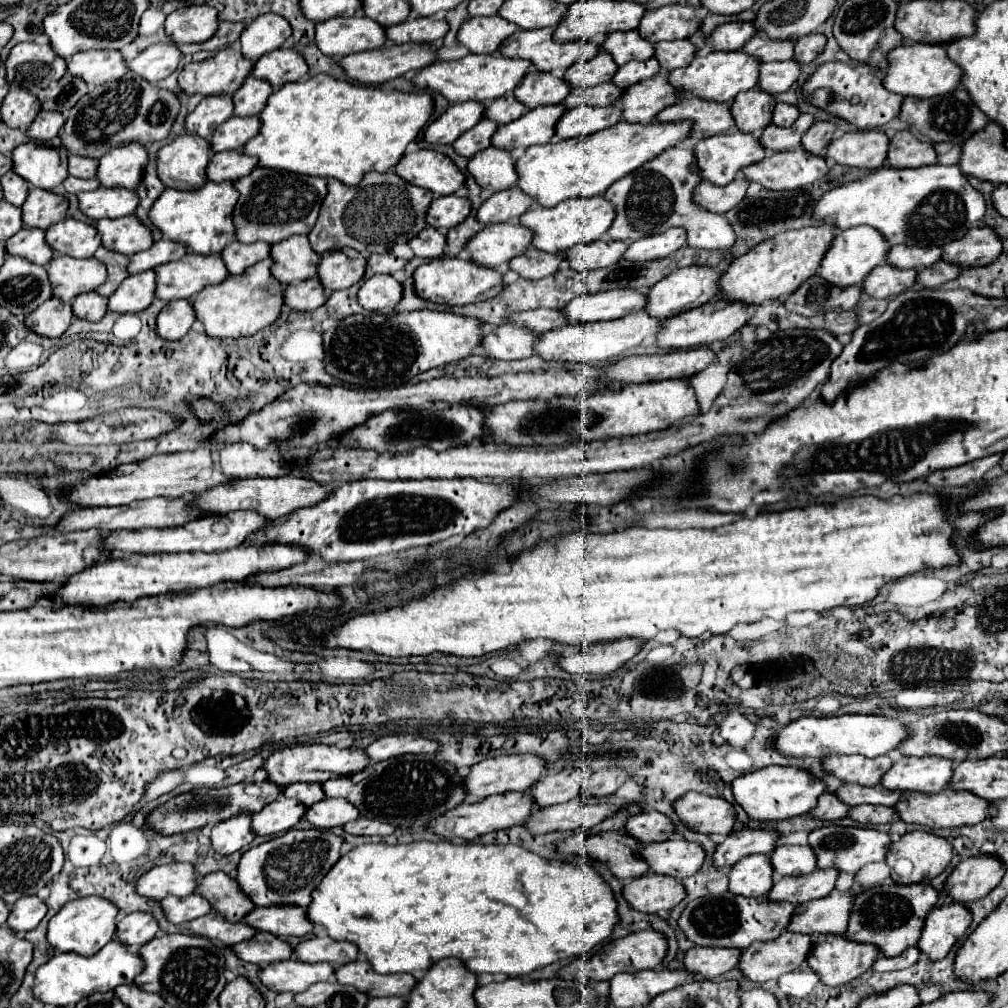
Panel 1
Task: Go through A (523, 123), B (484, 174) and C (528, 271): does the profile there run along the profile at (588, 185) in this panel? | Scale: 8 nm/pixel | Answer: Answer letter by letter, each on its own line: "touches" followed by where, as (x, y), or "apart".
A: touches (542, 143)
B: touches (515, 172)
C: apart

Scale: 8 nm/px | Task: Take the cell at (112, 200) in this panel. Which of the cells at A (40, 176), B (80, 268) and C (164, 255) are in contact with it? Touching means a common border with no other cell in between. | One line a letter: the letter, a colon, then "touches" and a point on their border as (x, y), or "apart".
A: apart
B: apart
C: apart

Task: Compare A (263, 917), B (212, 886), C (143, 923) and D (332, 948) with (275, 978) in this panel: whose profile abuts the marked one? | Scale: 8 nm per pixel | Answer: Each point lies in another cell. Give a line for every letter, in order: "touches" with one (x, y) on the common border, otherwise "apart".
A: apart
B: apart
C: apart
D: touches (314, 962)

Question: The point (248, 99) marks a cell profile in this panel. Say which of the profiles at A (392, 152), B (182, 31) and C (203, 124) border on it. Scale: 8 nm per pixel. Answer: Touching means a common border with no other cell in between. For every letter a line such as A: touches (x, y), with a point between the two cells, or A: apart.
A: touches (265, 103)
B: apart
C: touches (233, 105)

